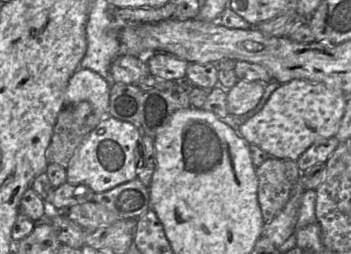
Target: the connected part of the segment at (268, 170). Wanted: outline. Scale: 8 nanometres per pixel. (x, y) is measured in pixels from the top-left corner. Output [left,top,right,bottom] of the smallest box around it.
[255,157,293,224]

